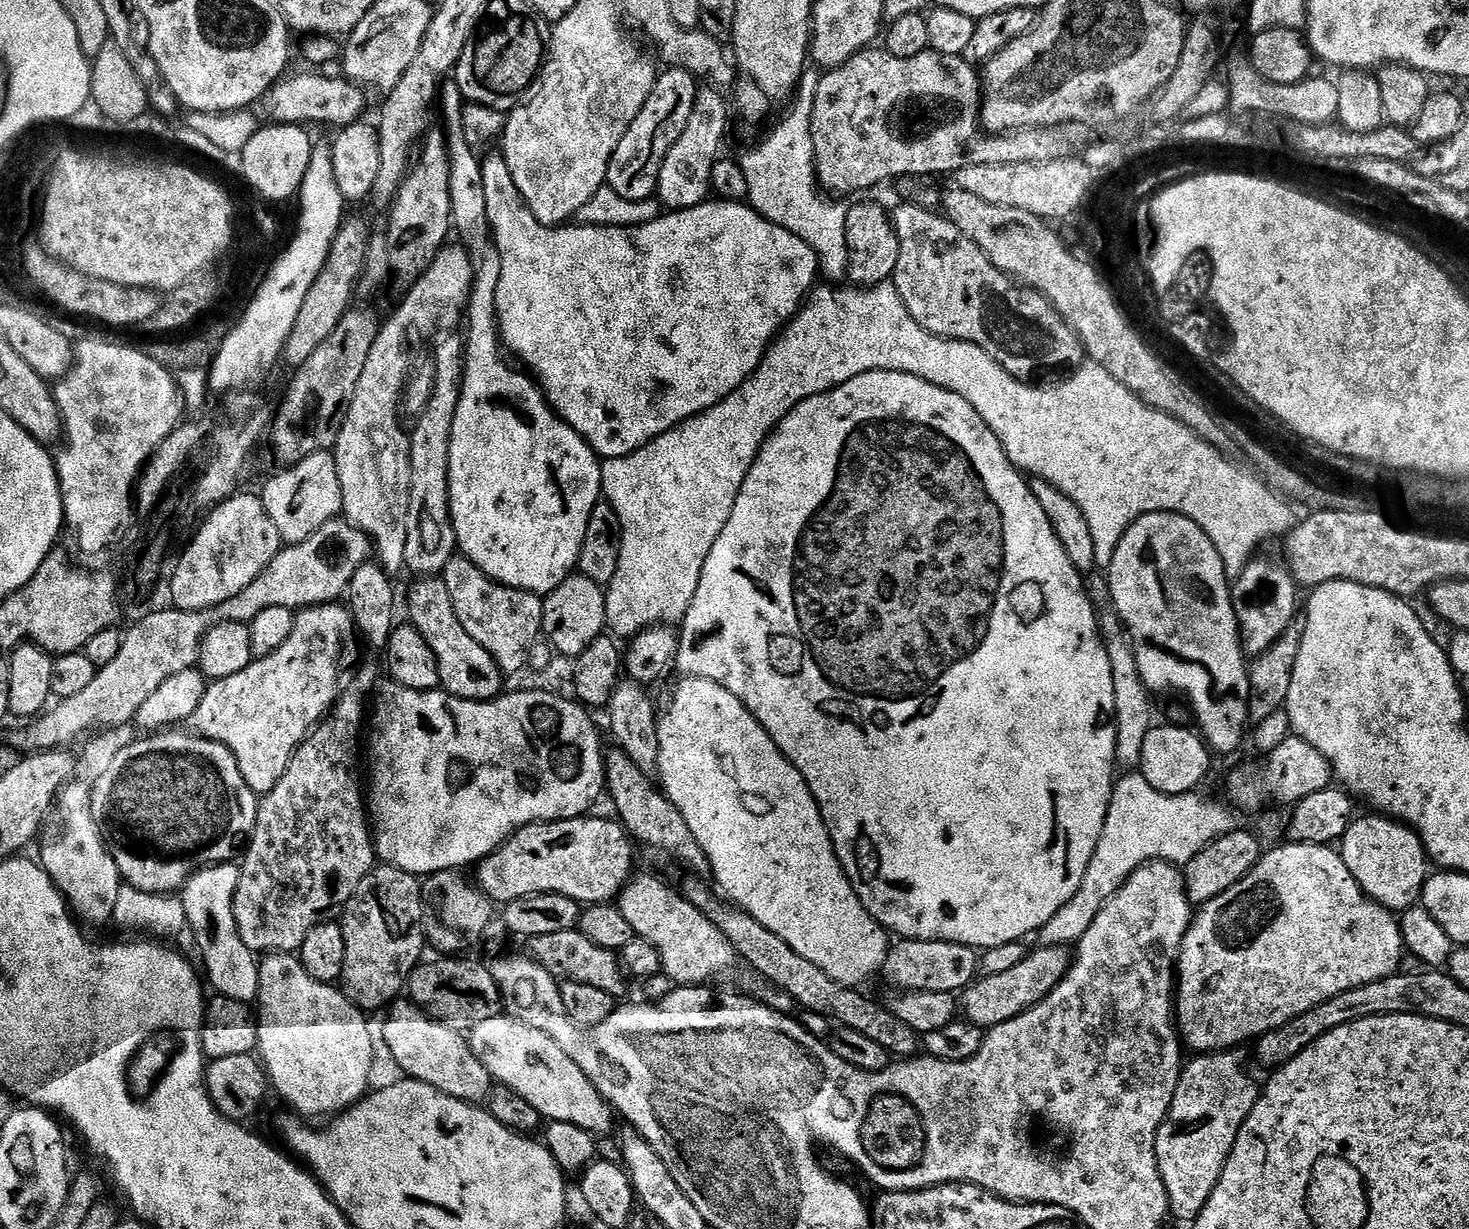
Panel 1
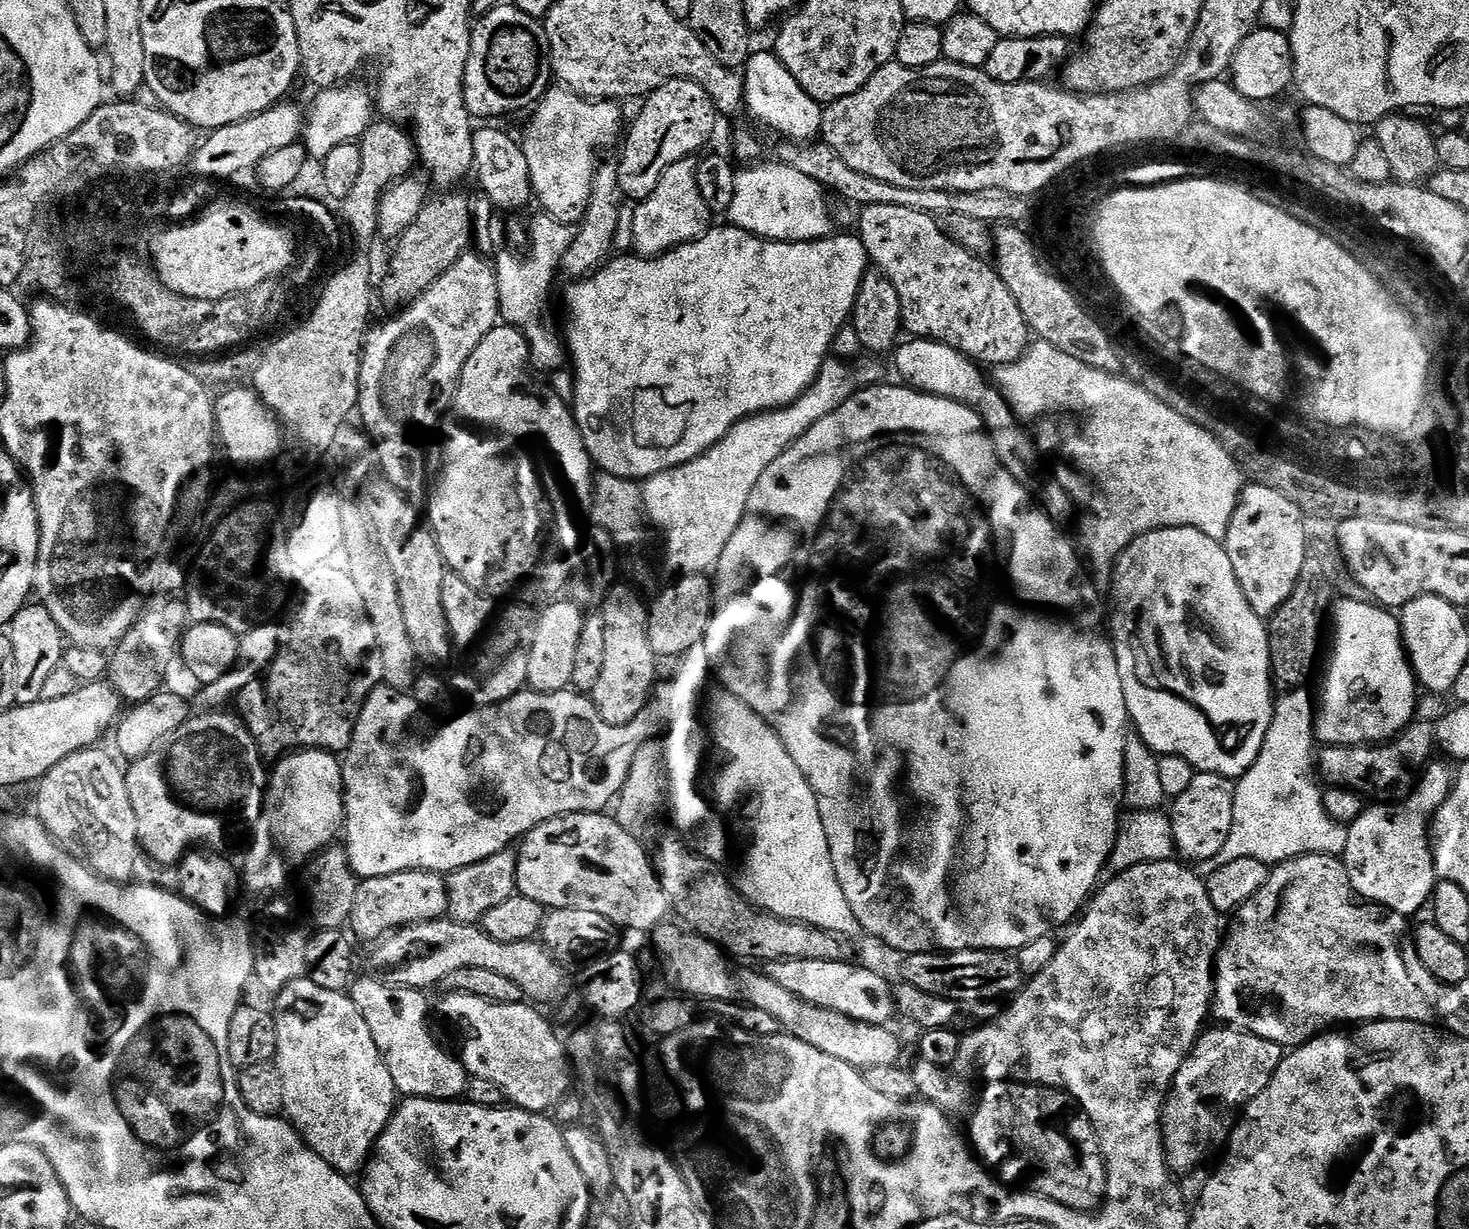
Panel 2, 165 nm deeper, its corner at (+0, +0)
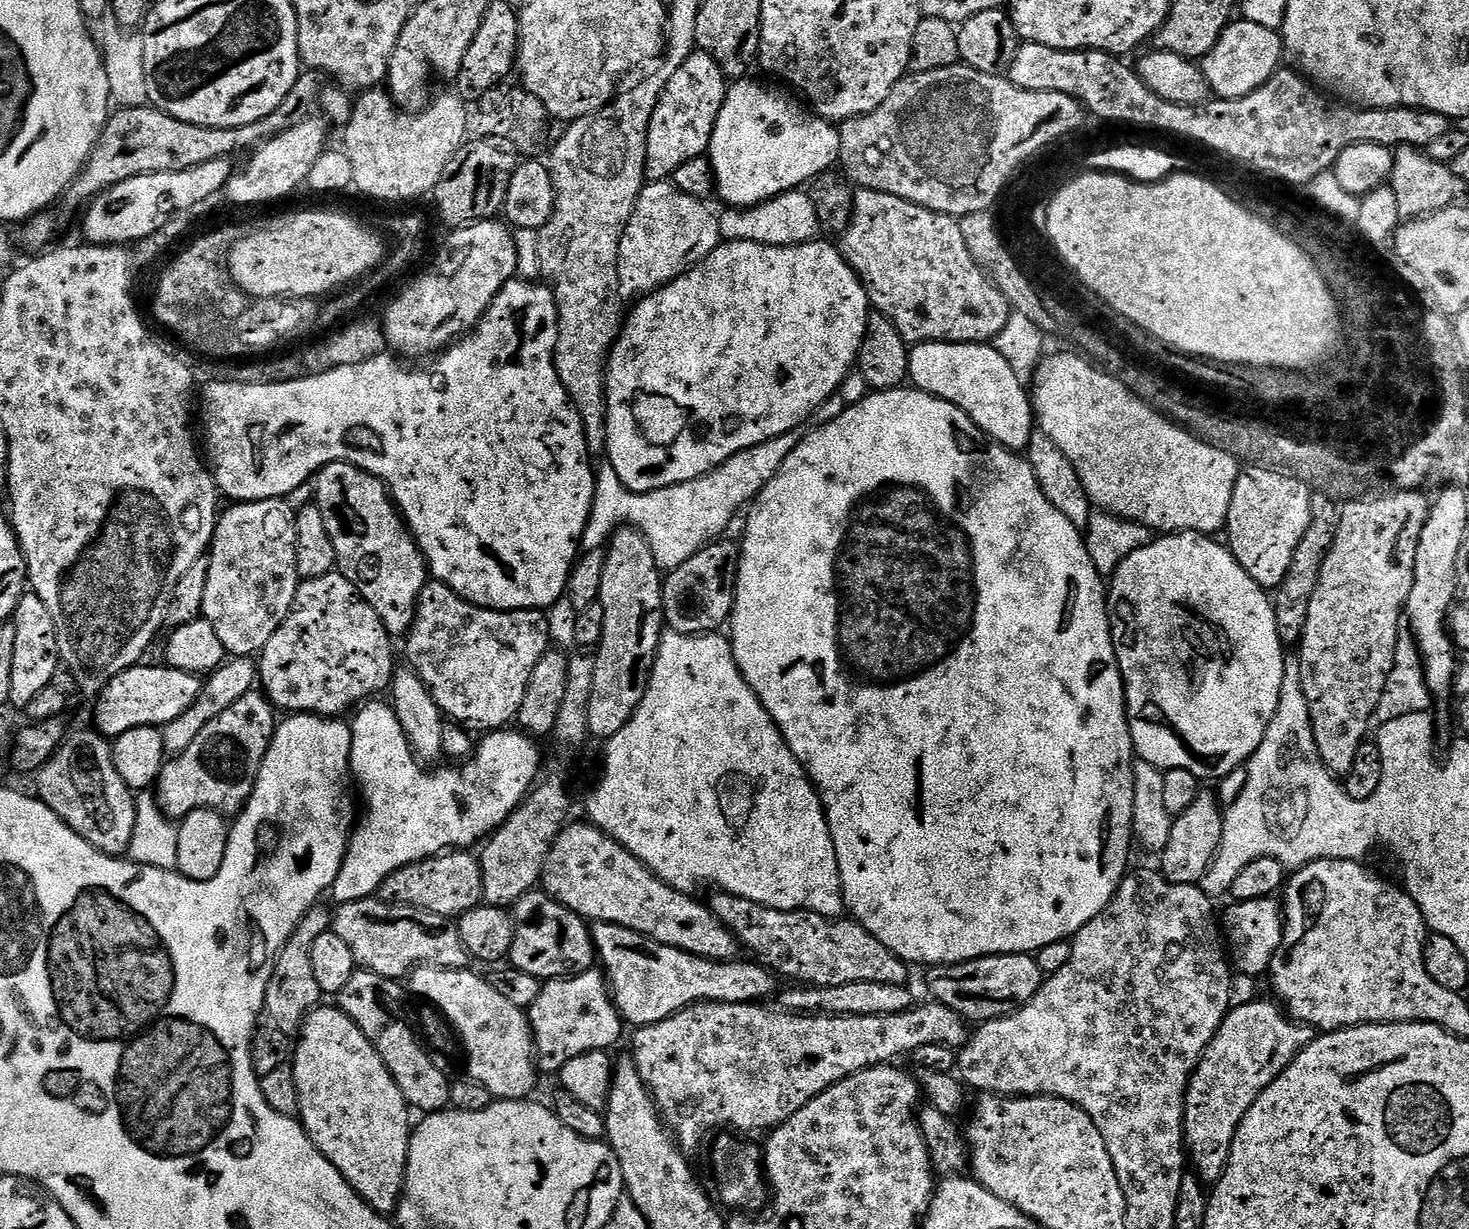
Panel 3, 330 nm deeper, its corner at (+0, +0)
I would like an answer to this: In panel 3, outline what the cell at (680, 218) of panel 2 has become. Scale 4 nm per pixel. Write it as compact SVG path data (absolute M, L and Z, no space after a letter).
M671 179L654 180L645 183L638 194L638 202L634 206L634 214L630 214L630 222L626 222L622 242L618 246L618 282L621 297L643 298L665 288L671 280L676 280L683 272L702 262L722 242L720 221L717 213L708 209L709 205L698 198L690 198L690 194L682 194Z

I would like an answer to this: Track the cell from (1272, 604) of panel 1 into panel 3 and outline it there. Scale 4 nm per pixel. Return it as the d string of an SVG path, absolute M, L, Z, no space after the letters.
M1248 466L1237 475L1228 511L1226 547L1242 566L1242 570L1246 570L1246 574L1250 574L1250 578L1254 578L1254 582L1258 582L1261 588L1274 590L1282 578L1286 578L1286 570L1290 570L1290 561L1294 559L1294 550L1298 550L1298 542L1302 542L1302 534L1306 534L1306 526L1310 526L1312 493L1313 489L1298 477L1286 472L1275 472L1272 468Z

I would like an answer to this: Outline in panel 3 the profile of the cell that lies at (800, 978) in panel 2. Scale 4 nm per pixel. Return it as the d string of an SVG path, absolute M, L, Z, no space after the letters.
M593 923L590 928L592 941L596 944L596 954L612 994L612 1003L620 1011L620 1019L633 1029L645 1028L654 1022L662 1022L674 1013L681 1012L691 1004L711 1002L714 1004L754 1004L767 1001L772 991L775 993L777 977L759 962L743 964L740 958L731 962L707 960L689 952L666 946L649 936L638 934L626 926Z

